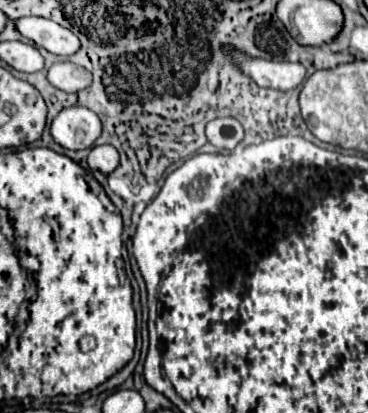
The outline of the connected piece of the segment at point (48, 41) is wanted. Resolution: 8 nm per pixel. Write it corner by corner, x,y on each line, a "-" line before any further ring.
16,18
16,30
32,40
36,46
46,48
58,56
70,56
80,48
80,40
60,24
46,20
46,18

